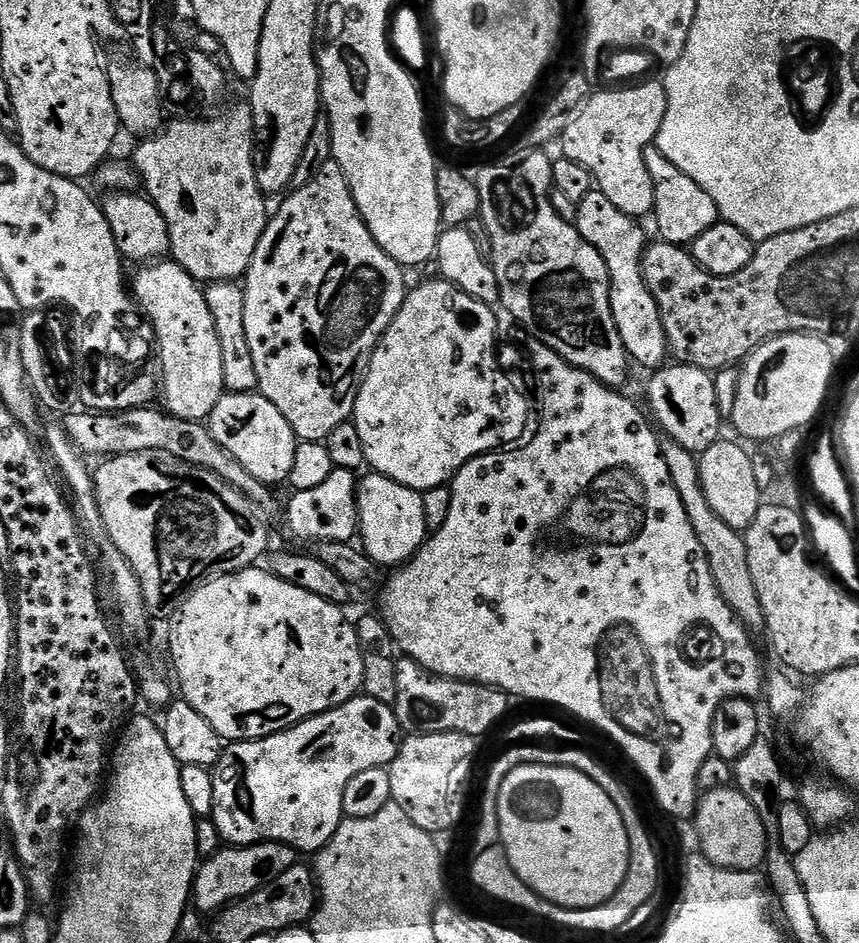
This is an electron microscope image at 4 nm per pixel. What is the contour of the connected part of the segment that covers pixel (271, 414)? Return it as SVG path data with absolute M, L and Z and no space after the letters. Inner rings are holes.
M259 391L228 392L221 396L206 425L214 441L234 454L238 462L261 483L275 486L287 481L290 470L294 468L298 441L290 422L282 418L278 406L260 395Z

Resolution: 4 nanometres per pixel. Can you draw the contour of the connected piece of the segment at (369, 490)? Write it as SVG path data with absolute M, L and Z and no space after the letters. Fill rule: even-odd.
M361 475L356 486L359 543L373 564L403 566L416 555L416 551L430 535L430 529L426 526L423 495L415 492L413 488L402 486L385 476L367 475Z

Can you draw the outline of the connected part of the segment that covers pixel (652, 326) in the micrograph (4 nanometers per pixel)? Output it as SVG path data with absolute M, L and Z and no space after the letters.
M598 190L587 192L578 201L574 223L582 238L586 238L586 242L590 242L590 246L594 246L606 262L610 282L610 314L614 314L614 326L618 330L618 338L622 338L622 346L635 363L637 360L649 370L660 368L669 355L668 339L664 334L662 316L640 269L646 239L643 230L636 225L639 223L633 217L622 214L622 210L618 210L618 206L614 206L614 202Z

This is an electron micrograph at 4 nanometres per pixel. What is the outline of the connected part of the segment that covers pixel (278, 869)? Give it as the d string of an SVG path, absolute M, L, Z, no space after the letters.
M257 842L243 846L226 846L216 852L208 861L201 863L196 869L196 878L192 886L194 904L204 912L219 913L221 908L241 900L243 896L254 894L264 884L268 884L280 876L287 868L297 863L298 856L287 844L275 842Z

